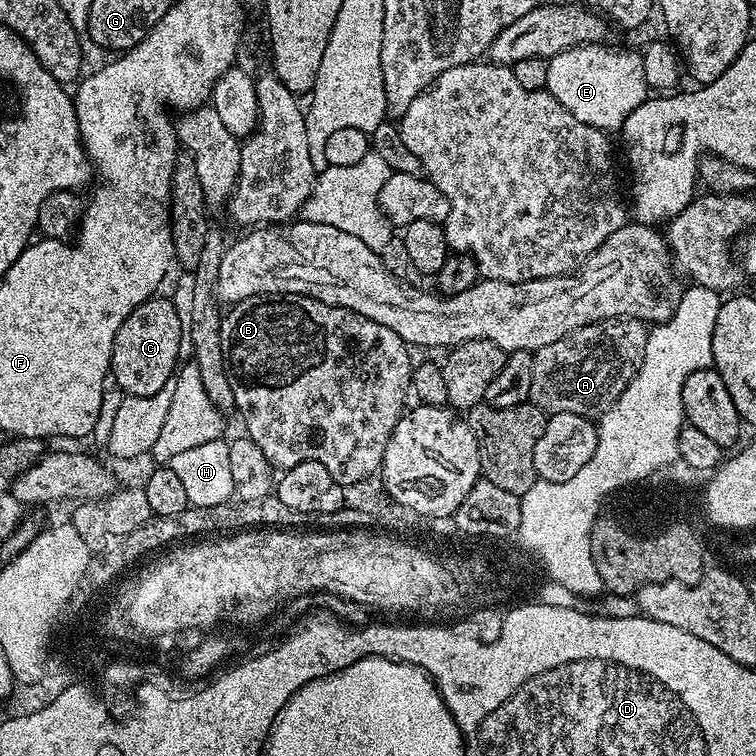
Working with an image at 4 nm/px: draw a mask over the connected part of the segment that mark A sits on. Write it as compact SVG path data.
M615 316L597 324L573 328L570 334L542 346L532 353L534 375L532 375L529 401L538 405L546 414L578 414L589 418L599 417L630 386L630 382L642 370L642 358L646 358L646 342L649 325L638 318Z

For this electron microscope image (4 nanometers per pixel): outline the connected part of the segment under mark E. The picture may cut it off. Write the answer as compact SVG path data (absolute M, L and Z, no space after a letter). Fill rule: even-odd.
M608 42L583 44L551 57L546 70L546 90L551 96L558 98L558 102L562 102L562 106L566 106L566 110L570 110L574 118L578 118L578 122L586 122L590 126L605 130L620 130L623 129L626 118L630 118L630 114L634 114L634 110L638 110L638 106L642 106L642 102L649 99L650 89L646 82L646 70L642 70L640 52L631 52L628 48L611 48L610 45Z

